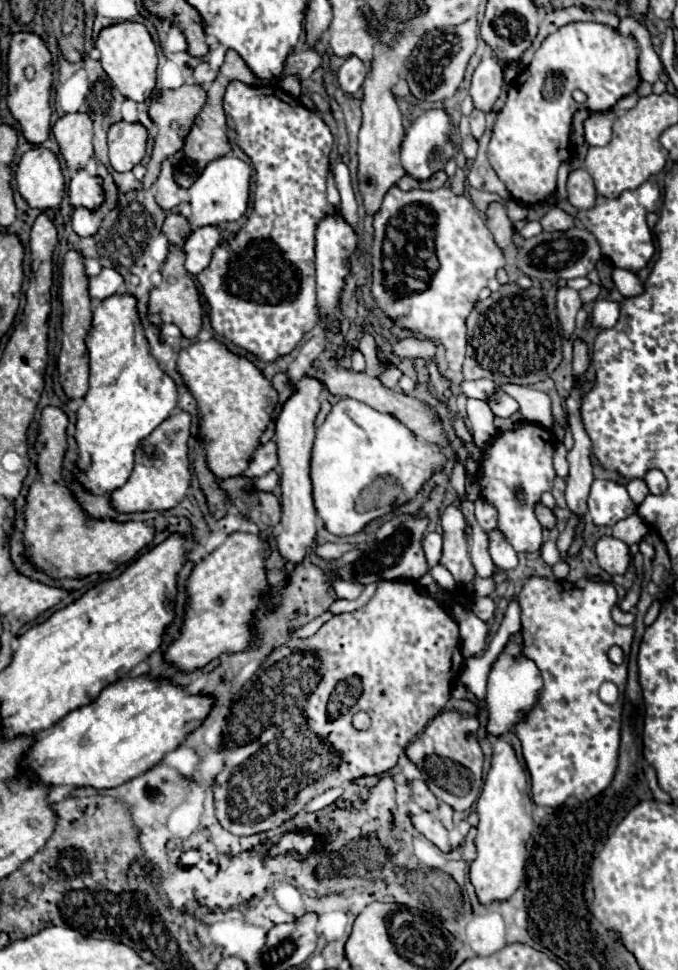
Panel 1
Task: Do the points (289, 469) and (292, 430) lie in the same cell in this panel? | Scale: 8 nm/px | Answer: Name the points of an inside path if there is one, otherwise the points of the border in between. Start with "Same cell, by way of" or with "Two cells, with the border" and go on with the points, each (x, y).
Same cell, by way of (292, 450)

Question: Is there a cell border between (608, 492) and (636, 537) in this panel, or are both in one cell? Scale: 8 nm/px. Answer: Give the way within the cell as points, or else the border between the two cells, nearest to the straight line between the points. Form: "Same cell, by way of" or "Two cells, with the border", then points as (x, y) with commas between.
Two cells, with the border (610, 529), (616, 523), (618, 523), (618, 521), (626, 519), (626, 517), (630, 517), (630, 515), (632, 515), (632, 513), (635, 513), (636, 511)

